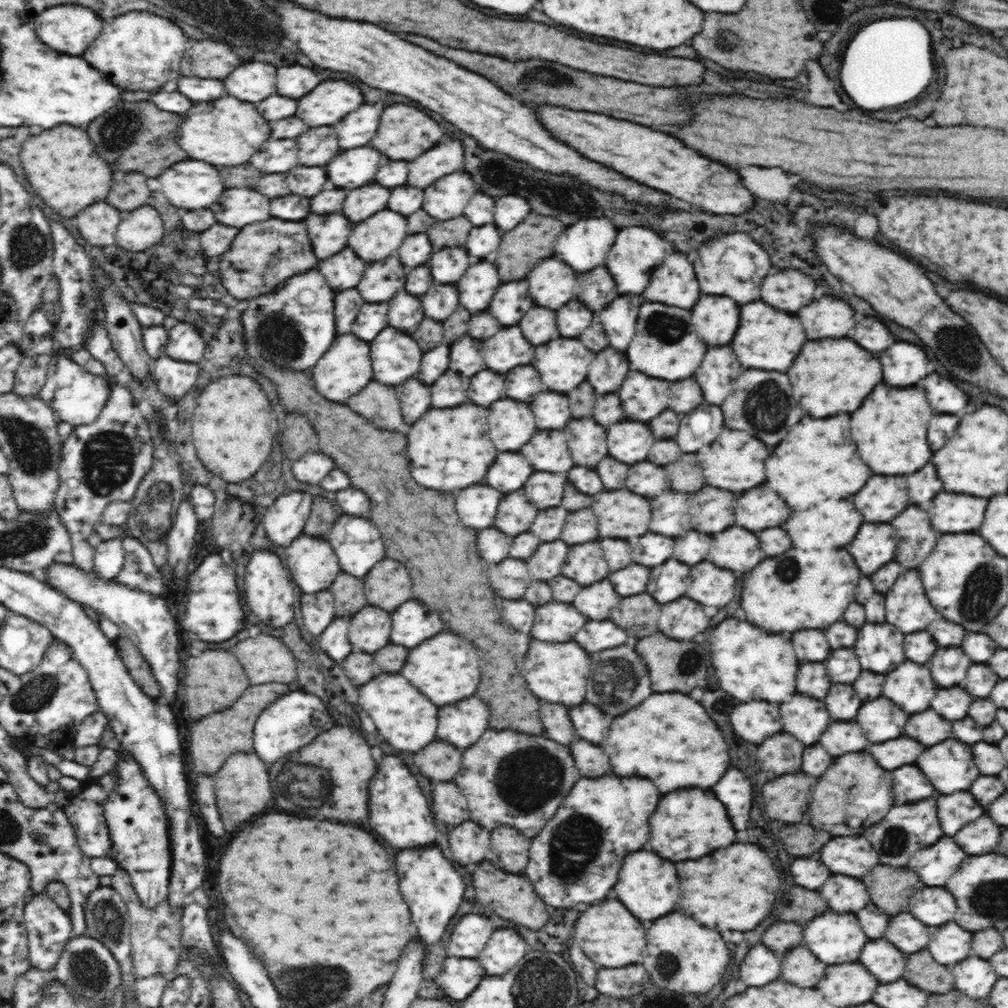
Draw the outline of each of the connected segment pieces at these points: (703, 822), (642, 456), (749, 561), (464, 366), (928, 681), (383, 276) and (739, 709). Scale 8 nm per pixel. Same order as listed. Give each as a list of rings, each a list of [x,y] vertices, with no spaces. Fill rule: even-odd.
[[[680,790],[666,794],[656,812],[650,818],[650,848],[658,852],[662,858],[668,858],[672,862],[680,860],[696,860],[700,856],[706,856],[712,850],[730,846],[736,842],[736,834],[730,826],[732,822],[726,822],[726,810],[724,806],[714,798],[706,798],[698,790]],[[712,818],[712,822],[710,822]]]
[[[618,422],[608,428],[608,454],[618,462],[634,464],[646,460],[654,440],[644,422]]]
[[[732,526],[720,534],[714,534],[710,562],[720,568],[728,568],[732,572],[748,572],[764,558],[766,554],[760,550],[758,538],[740,526]]]
[[[462,338],[450,348],[450,370],[462,372],[464,376],[474,376],[476,372],[484,370],[482,358],[482,344],[468,338]]]
[[[906,660],[886,676],[884,696],[896,702],[904,712],[914,714],[930,706],[936,688],[938,686],[926,666]]]
[[[392,254],[384,262],[374,262],[368,266],[358,290],[366,302],[388,302],[398,290],[404,290],[406,274],[398,256]]]
[[[764,700],[738,704],[732,710],[732,726],[738,736],[752,744],[760,744],[766,738],[782,732],[778,708]]]

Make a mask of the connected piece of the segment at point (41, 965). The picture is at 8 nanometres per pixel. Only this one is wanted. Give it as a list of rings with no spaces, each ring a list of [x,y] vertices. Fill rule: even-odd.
[[[44,892],[34,894],[32,900],[26,903],[23,917],[27,930],[31,966],[44,971],[52,971],[60,960],[59,956],[64,952],[68,940],[73,937],[70,915]]]

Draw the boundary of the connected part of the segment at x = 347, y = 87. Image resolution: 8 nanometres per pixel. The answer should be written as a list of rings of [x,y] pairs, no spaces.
[[[330,80],[316,86],[304,98],[298,100],[296,116],[308,126],[332,126],[340,122],[348,112],[362,104],[362,92],[358,86],[344,80]]]

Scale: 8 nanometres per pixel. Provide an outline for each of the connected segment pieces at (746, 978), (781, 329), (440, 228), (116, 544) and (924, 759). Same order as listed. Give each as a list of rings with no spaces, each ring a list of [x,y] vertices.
[[[754,946],[740,966],[740,978],[748,986],[766,986],[780,976],[780,960],[766,946]]]
[[[750,302],[744,304],[740,310],[740,328],[732,340],[732,350],[738,356],[738,362],[746,368],[760,368],[760,370],[778,370],[786,372],[794,358],[798,356],[800,348],[806,342],[804,326],[796,316],[790,316],[782,310],[768,306],[766,302]]]
[[[458,216],[452,220],[444,220],[444,222],[436,222],[430,230],[428,230],[428,238],[432,242],[434,248],[446,248],[446,246],[460,246],[466,242],[466,236],[470,232],[472,224],[468,222],[468,218]]]
[[[122,537],[103,540],[95,548],[95,574],[98,579],[114,580],[124,568],[125,551]]]
[[[944,740],[928,748],[920,754],[916,764],[942,794],[968,790],[980,776],[972,760],[970,746],[962,744],[960,740]]]

